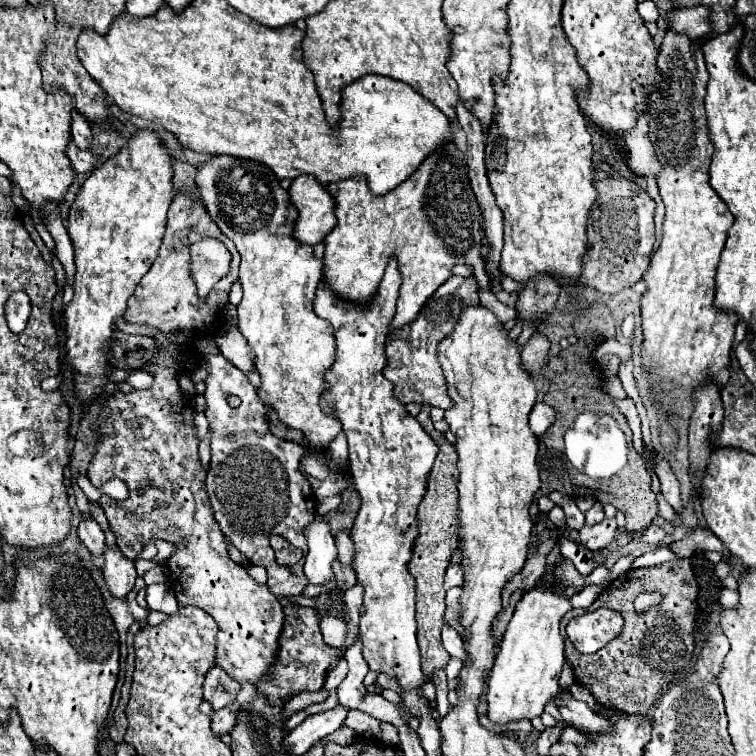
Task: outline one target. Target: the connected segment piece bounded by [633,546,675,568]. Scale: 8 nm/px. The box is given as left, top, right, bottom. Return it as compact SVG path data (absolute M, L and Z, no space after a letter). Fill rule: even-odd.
M663 546L663 548L657 548L657 550L653 550L653 552L649 552L649 554L641 556L641 558L637 558L637 560L633 562L633 568L659 566L659 564L663 564L663 562L667 562L667 560L675 560L675 554L673 554L667 546Z

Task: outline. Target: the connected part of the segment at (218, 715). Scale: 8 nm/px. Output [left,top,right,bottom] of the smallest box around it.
[211,702,239,736]

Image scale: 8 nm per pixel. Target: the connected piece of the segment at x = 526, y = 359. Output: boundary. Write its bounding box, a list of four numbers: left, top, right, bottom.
[521,332,549,372]

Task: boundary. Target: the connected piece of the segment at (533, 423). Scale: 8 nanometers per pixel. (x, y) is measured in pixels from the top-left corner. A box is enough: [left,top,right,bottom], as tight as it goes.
[529,402,555,436]

